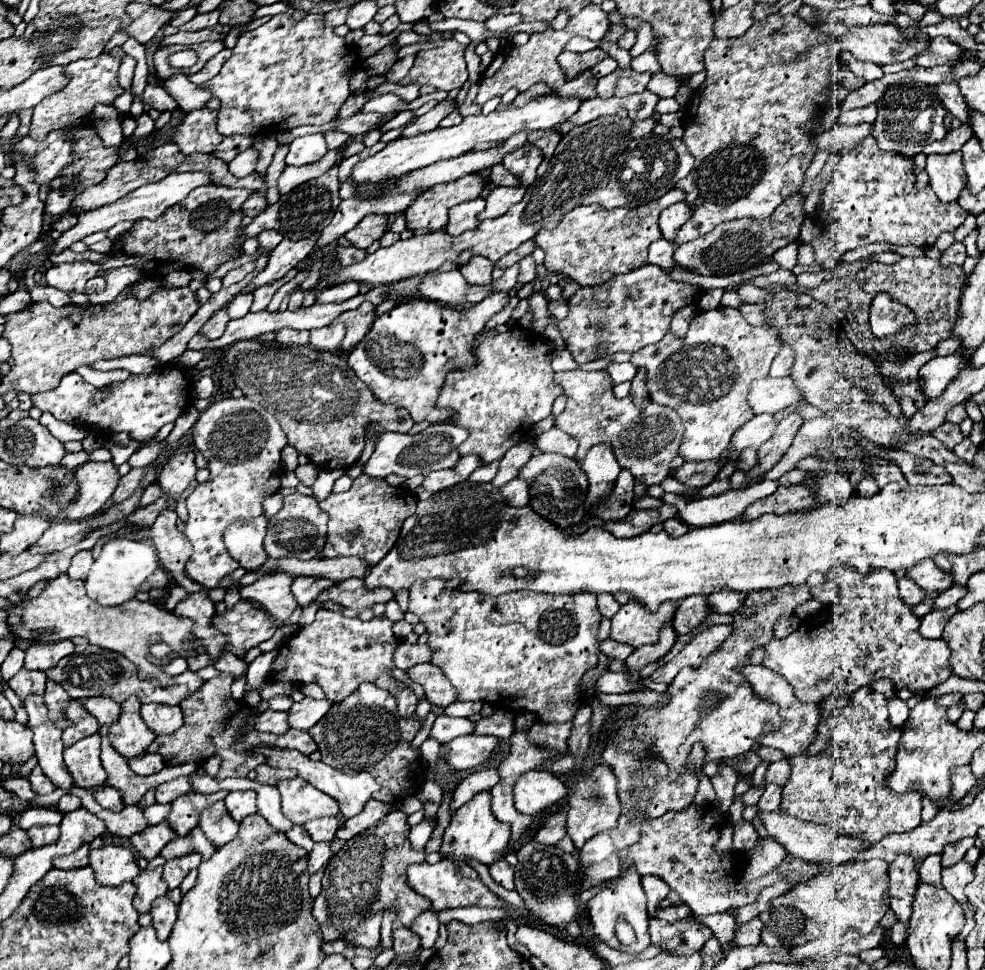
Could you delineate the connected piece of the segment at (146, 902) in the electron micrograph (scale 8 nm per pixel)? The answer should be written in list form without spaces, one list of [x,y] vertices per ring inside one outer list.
[[[157,866],[157,868],[153,868],[153,870],[143,870],[143,872],[133,880],[133,884],[137,886],[137,894],[135,894],[133,906],[137,908],[139,914],[149,912],[153,900],[167,894],[169,888],[167,888],[167,884],[161,880],[161,870],[163,870],[163,866]]]

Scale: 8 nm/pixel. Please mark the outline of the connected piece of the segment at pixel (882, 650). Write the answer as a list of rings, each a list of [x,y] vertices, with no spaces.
[[[839,568],[831,572],[831,578],[839,582],[841,600],[833,606],[829,618],[813,616],[811,620],[803,620],[801,626],[789,634],[787,638],[773,638],[765,646],[763,666],[787,678],[793,686],[797,700],[819,704],[833,694],[853,694],[867,682],[875,678],[889,678],[897,690],[909,688],[913,694],[925,694],[933,686],[945,682],[953,672],[949,668],[949,646],[945,640],[925,640],[919,634],[919,618],[913,614],[911,606],[907,606],[897,590],[897,578],[891,570],[873,570],[871,574],[855,574],[853,570]]]

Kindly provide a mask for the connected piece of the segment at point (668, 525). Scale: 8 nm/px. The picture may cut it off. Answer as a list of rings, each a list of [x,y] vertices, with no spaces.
[[[671,518],[671,520],[663,522],[663,530],[669,532],[671,536],[683,536],[689,530],[689,526],[683,524],[679,518]]]

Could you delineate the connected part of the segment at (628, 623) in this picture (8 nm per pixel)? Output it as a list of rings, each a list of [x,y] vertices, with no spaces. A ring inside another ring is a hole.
[[[633,598],[621,606],[621,610],[611,618],[611,640],[641,648],[645,644],[659,642],[659,630],[669,622],[673,624],[677,606],[673,602],[663,602],[657,612],[647,610],[641,602]]]

